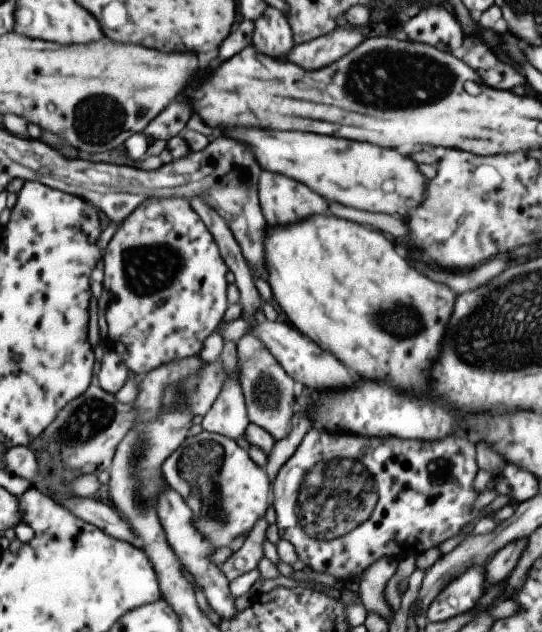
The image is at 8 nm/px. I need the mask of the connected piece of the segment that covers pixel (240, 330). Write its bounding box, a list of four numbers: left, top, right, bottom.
[216,317,354,392]

